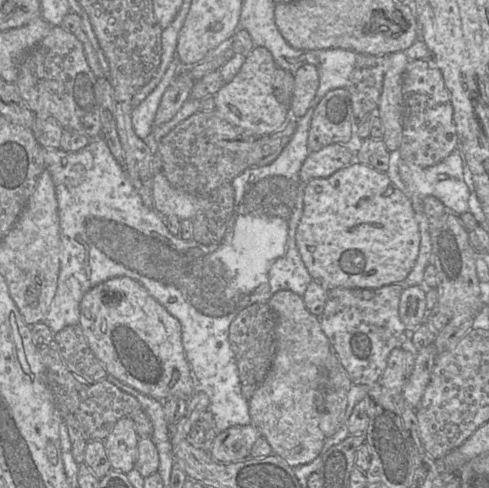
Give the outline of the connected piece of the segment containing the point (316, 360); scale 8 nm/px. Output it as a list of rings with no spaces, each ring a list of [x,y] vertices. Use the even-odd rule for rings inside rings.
[[[279,290],[269,300],[276,319],[276,353],[261,385],[249,400],[249,415],[262,437],[270,444],[273,454],[295,468],[312,462],[321,452],[326,436],[320,429],[322,415],[322,387],[326,379],[326,359],[332,345],[323,332],[320,318],[305,306],[303,297],[291,290]]]

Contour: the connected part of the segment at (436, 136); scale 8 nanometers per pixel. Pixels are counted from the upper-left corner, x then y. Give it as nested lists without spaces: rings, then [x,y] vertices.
[[[409,60],[403,79],[402,140],[398,156],[407,164],[427,168],[442,162],[456,148],[458,133],[450,93],[441,71],[426,60]]]

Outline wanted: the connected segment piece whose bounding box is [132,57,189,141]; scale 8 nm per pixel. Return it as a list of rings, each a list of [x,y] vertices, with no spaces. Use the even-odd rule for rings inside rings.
[[[174,58],[170,65],[168,66],[163,78],[161,79],[160,83],[156,86],[156,88],[140,103],[140,105],[136,106],[132,110],[132,124],[133,128],[135,130],[135,133],[138,135],[139,138],[141,138],[144,141],[150,141],[150,136],[152,135],[152,132],[154,130],[154,118],[157,112],[157,109],[160,105],[161,99],[167,89],[167,87],[170,85],[170,83],[173,81],[175,76],[179,73],[181,70],[188,70],[184,69],[185,65],[183,65],[178,58]]]

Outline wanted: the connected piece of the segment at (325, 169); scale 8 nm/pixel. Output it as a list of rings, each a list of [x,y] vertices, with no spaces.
[[[330,144],[310,152],[302,164],[300,179],[307,183],[316,178],[328,178],[353,162],[353,155],[343,144]]]

